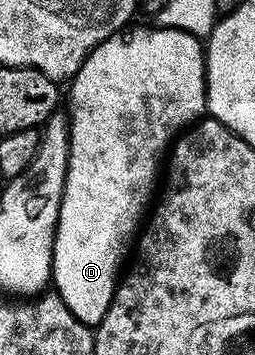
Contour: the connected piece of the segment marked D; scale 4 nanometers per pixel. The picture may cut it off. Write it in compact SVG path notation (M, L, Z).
M137 25L133 28L123 28L108 40L104 40L100 43L99 46L86 57L84 64L78 69L78 73L74 75L68 86L68 89L70 89L70 110L68 109L68 117L70 120L70 155L68 156L66 187L62 193L62 207L60 208L60 216L58 217L58 231L54 234L52 286L56 293L62 297L64 304L68 304L72 316L76 316L81 322L91 328L97 327L112 304L114 290L118 287L120 281L120 271L123 269L124 263L131 253L132 243L135 241L136 235L139 233L140 227L144 222L142 213L145 212L146 205L148 205L148 210L152 199L155 197L156 186L154 190L154 181L156 181L157 178L159 181L160 178L160 170L158 174L158 161L160 161L161 158L163 161L163 159L167 157L172 143L187 129L187 127L199 121L199 119L207 113L206 60L204 57L203 43L183 30L164 30L161 28L145 30L142 26L136 26Z

